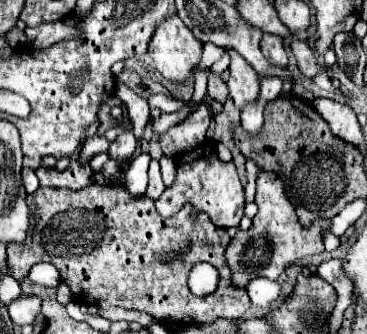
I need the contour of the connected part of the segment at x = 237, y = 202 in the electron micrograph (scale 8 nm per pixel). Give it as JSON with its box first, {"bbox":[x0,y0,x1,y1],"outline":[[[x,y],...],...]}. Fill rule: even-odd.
{"bbox":[156,144,244,228],"outline":[[[202,144],[192,152],[186,152],[178,158],[178,176],[174,186],[166,188],[156,200],[156,212],[164,218],[174,216],[184,204],[190,204],[194,212],[205,212],[210,220],[220,228],[236,228],[244,214],[244,188],[238,180],[234,162],[220,162],[214,146]]]}

